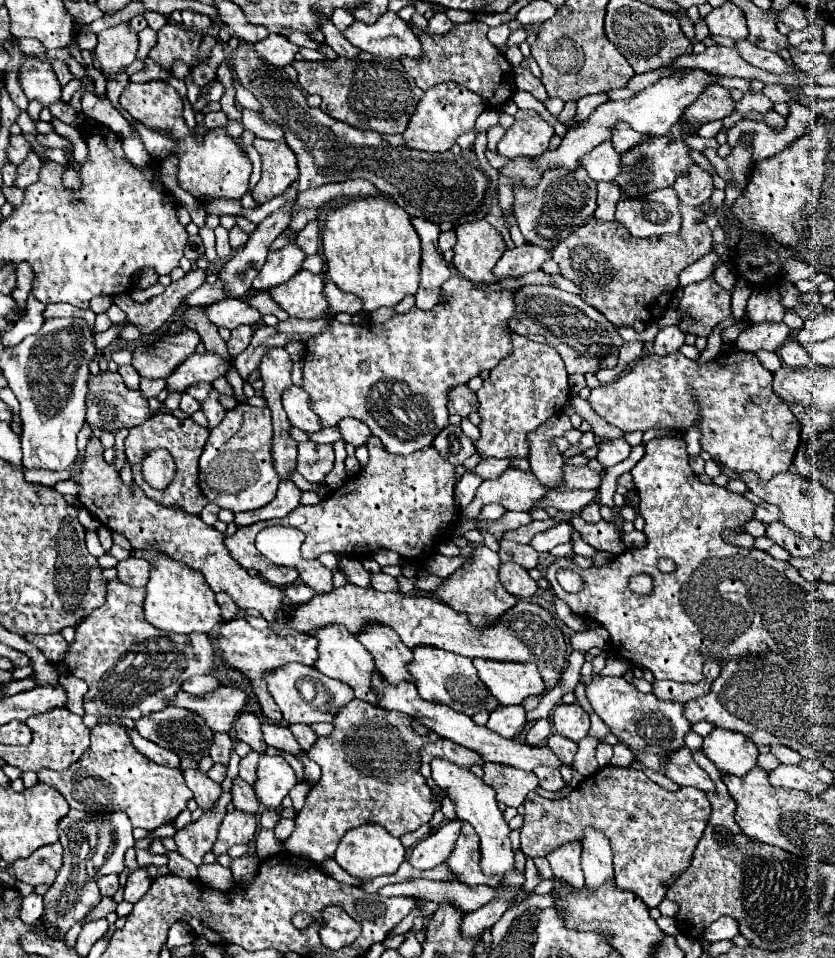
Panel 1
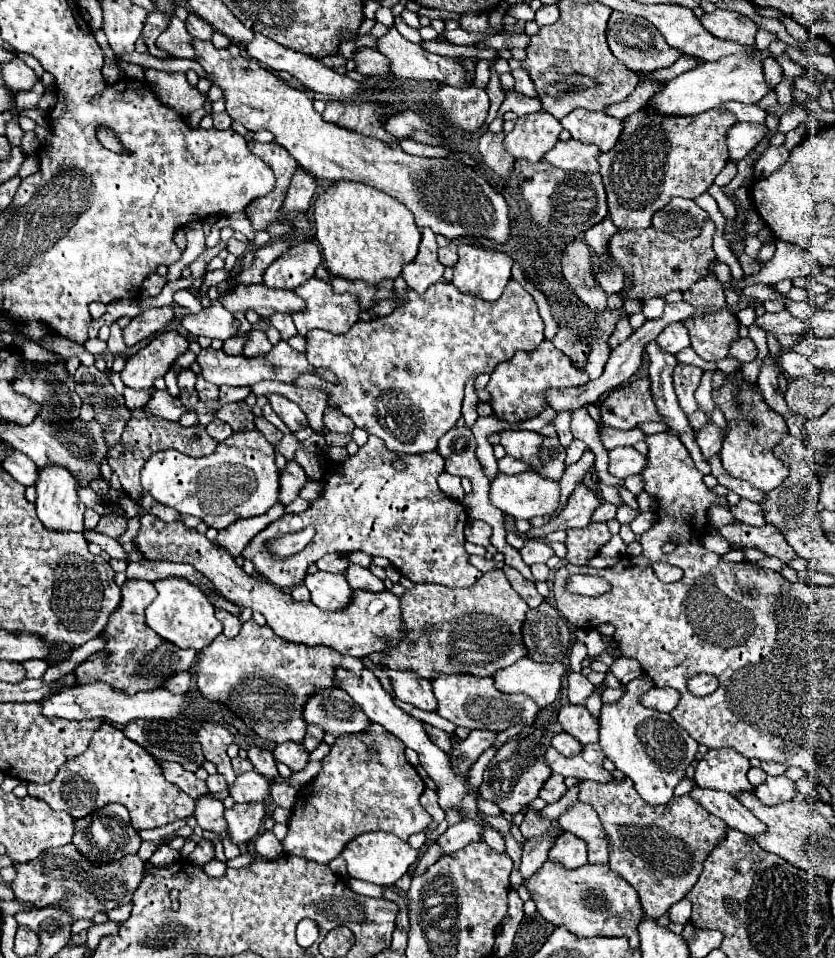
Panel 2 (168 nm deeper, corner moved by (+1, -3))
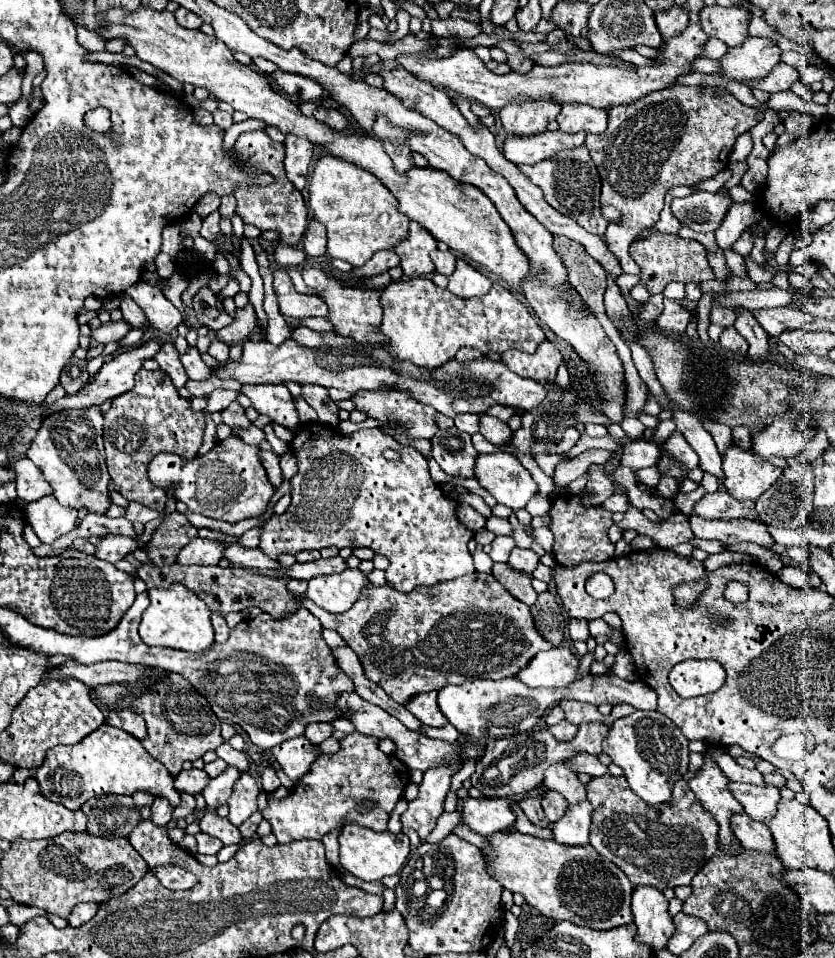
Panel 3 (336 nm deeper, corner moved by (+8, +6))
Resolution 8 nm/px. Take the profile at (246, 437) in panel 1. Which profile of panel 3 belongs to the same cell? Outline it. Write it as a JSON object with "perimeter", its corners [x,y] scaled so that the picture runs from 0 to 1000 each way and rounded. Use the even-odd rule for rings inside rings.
{"perimeter":[[[284,455],[260,461],[250,474],[234,480],[222,480],[210,474],[188,474],[176,495],[181,503],[200,511],[212,507],[210,520],[222,524],[229,534],[274,547],[313,539],[329,514],[310,482],[310,468],[293,463]]]}

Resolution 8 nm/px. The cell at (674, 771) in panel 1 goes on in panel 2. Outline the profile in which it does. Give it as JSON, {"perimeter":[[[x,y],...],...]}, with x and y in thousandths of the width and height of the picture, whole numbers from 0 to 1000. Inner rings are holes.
{"perimeter":[[[831,817],[826,832],[831,832],[831,836],[836,836],[846,847],[862,853],[869,861],[874,861],[898,874],[903,874],[917,865],[910,855],[905,855],[889,838],[884,838],[884,834],[879,834],[869,826],[843,824]]]}

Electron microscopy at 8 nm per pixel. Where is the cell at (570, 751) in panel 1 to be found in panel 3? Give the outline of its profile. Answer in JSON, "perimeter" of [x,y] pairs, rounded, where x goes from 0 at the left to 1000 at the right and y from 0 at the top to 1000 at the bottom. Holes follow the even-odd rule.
{"perimeter":[[[672,752],[669,756],[660,758],[657,764],[660,764],[667,772],[677,772],[677,775],[679,775],[679,772],[684,772],[684,770],[691,766],[691,758],[684,756],[684,754],[679,754],[679,752]]]}

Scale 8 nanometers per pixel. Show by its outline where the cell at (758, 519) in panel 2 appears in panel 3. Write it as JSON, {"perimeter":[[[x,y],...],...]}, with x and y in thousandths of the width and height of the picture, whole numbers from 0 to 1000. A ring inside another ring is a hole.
{"perimeter":[[[854,514],[844,516],[828,537],[835,537],[847,543],[878,543],[878,541],[899,541],[909,543],[909,537],[904,532],[904,524],[895,522],[880,522],[871,514]]]}

